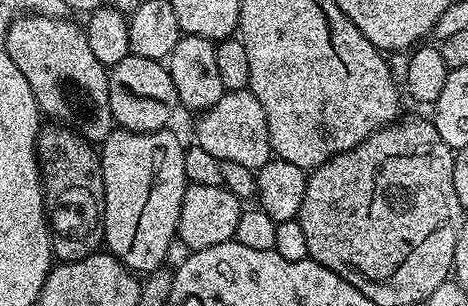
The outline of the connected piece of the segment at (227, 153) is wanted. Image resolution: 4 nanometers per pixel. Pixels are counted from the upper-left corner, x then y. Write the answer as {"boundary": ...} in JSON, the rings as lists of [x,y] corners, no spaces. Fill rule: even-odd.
{"boundary":[[[249,89],[225,92],[216,105],[205,108],[199,115],[202,116],[194,127],[194,139],[212,157],[221,161],[236,161],[236,165],[251,169],[264,166],[272,157],[264,109]]]}

